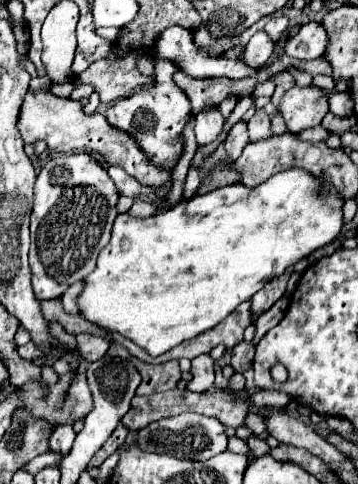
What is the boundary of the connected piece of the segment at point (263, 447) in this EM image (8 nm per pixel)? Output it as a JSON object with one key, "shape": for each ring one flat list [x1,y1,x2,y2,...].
{"shape":[[254,435,250,437,248,447,250,447,252,457,262,457,262,455,268,455,268,453,270,453,270,447,266,445,266,441,264,441,264,439,258,439,258,437,254,437]]}

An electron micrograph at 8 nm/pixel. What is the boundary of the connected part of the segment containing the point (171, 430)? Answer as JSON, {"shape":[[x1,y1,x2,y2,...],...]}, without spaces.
{"shape":[[182,413,176,417,160,419,156,423,150,423,148,427,138,431,138,443,146,451,156,451,156,453,168,453,178,459,190,459,190,461,206,461,212,459,214,455,226,451,228,435,226,427,212,417,204,417,198,413]]}

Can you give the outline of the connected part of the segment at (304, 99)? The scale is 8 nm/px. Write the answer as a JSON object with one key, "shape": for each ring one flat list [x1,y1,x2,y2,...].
{"shape":[[292,87,284,93,278,107,290,133,302,133,304,129,322,123,328,113,328,97,318,87]]}

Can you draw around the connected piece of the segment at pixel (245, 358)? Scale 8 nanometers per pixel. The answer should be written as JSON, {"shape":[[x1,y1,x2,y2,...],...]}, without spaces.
{"shape":[[242,341,242,343,238,343,238,345,232,349,230,365,234,367,234,371,244,373,246,369,252,367,252,359,254,359,254,345]]}

